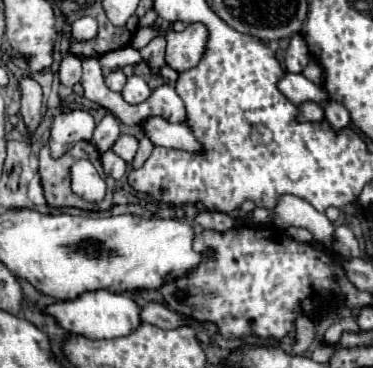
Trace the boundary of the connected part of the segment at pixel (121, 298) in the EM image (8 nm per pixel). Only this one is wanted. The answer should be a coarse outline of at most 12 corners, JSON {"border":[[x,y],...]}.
{"border":[[91,291],[53,303],[63,329],[91,339],[141,325],[131,297]]}

